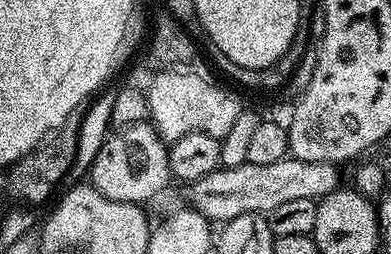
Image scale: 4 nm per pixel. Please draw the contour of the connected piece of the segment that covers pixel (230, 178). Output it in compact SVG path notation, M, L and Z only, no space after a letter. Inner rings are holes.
M293 157L272 165L244 162L238 167L217 169L207 175L204 179L206 192L199 197L196 207L208 220L223 225L241 214L269 213L287 201L297 201L299 197L320 201L339 190L338 171L339 168L332 163L305 163Z

